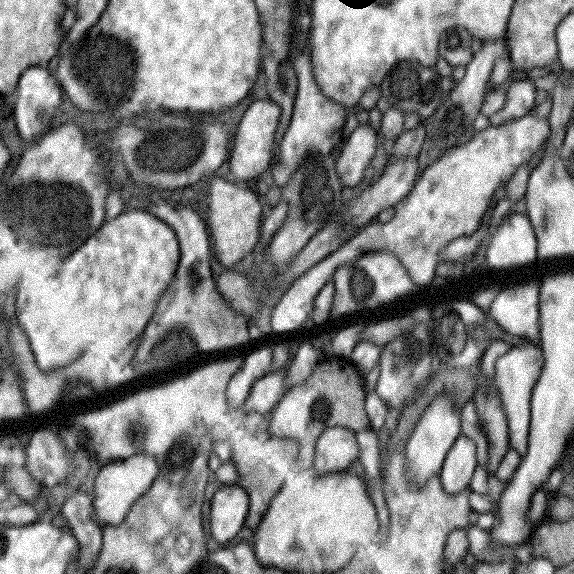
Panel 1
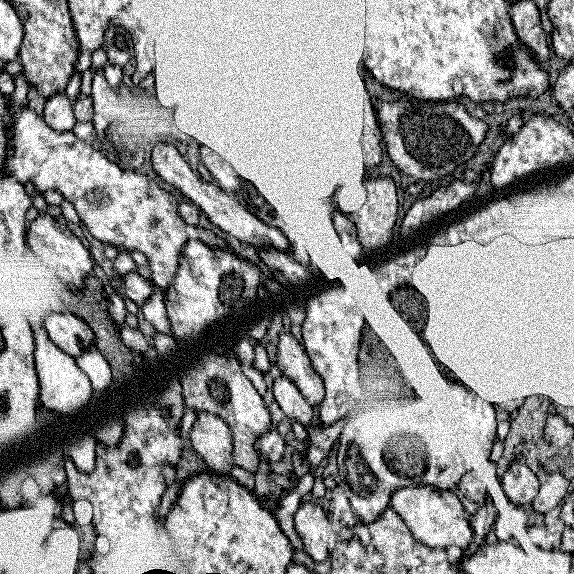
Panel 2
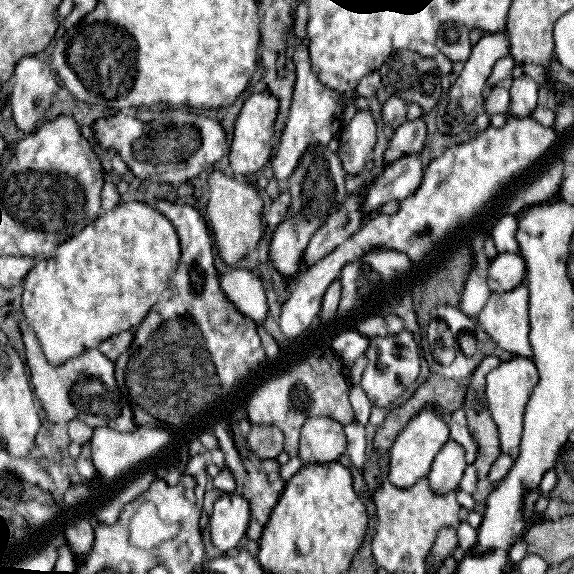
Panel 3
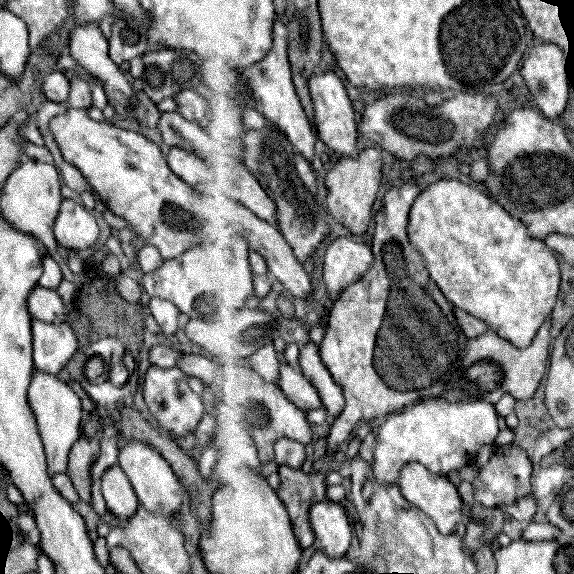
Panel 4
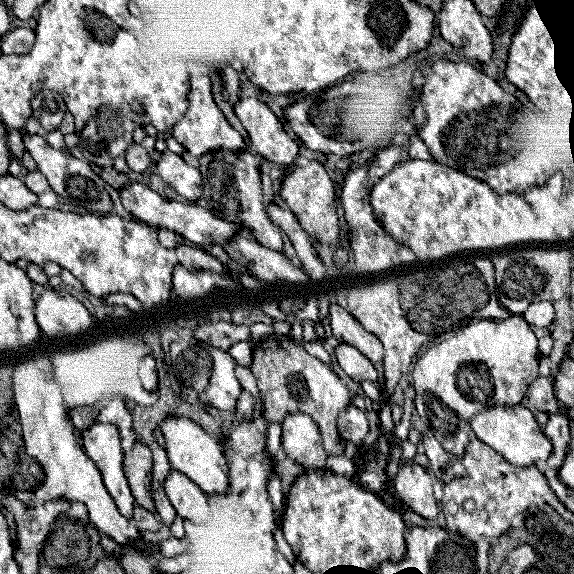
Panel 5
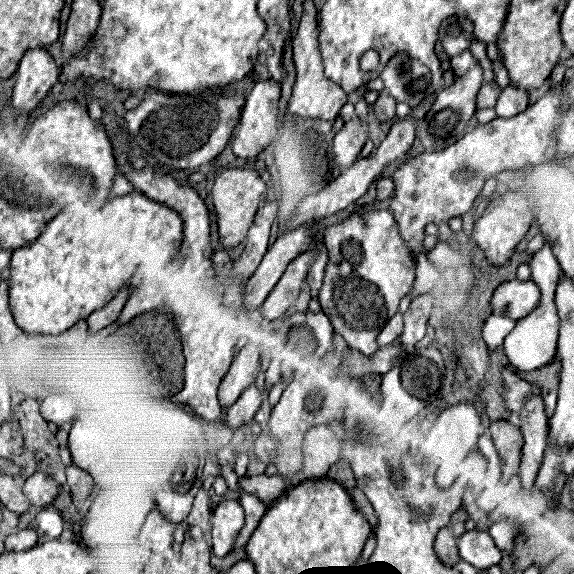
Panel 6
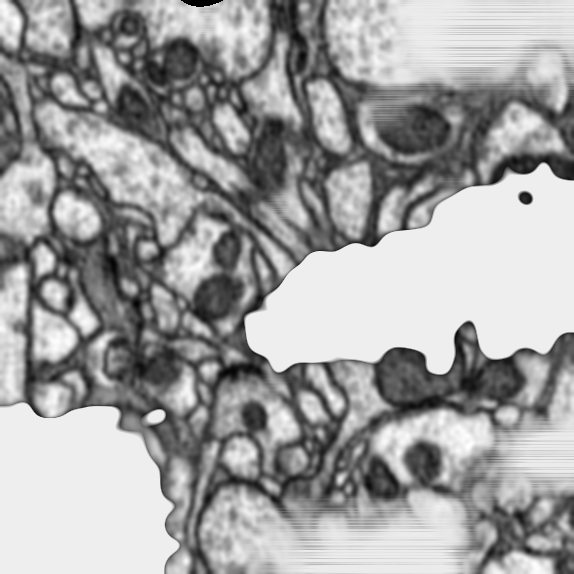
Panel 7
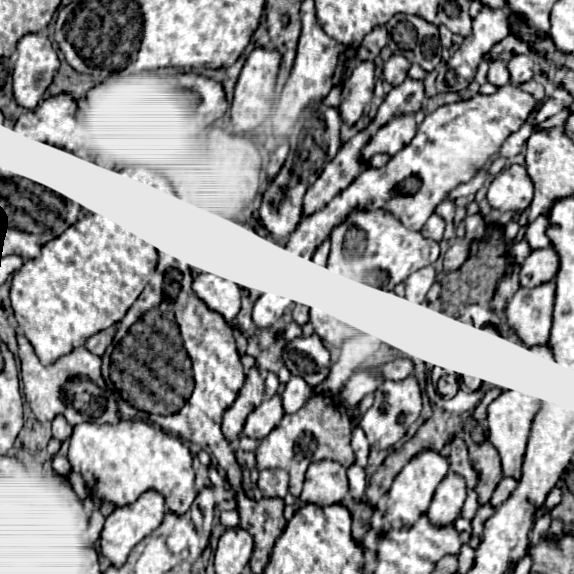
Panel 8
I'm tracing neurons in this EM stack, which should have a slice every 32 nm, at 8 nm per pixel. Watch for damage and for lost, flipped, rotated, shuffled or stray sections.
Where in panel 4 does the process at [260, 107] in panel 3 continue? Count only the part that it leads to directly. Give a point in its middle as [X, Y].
[334, 114]

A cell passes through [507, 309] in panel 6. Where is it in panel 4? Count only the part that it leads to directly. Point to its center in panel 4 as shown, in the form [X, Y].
[44, 305]

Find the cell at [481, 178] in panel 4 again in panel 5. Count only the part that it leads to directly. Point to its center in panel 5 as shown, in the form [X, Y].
[417, 151]

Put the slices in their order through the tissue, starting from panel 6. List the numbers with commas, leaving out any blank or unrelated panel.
6, 2, 5, 7, 1, 3, 8, 4

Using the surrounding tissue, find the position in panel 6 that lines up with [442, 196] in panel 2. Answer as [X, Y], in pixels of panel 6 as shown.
[164, 185]

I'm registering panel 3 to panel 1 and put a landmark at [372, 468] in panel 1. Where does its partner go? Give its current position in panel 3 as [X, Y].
[359, 461]

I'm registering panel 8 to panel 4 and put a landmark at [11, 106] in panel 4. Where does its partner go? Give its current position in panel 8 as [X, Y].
[568, 85]

